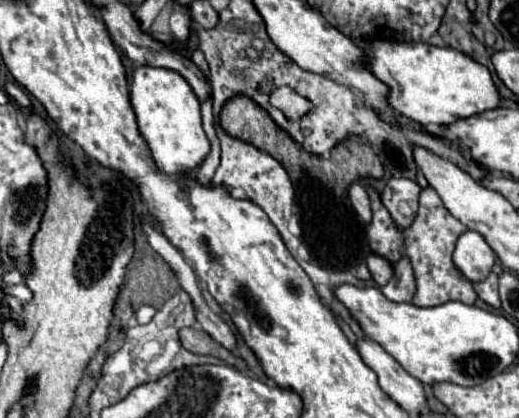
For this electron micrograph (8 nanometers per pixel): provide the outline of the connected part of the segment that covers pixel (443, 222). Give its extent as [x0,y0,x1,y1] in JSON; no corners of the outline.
[366,185,476,307]

